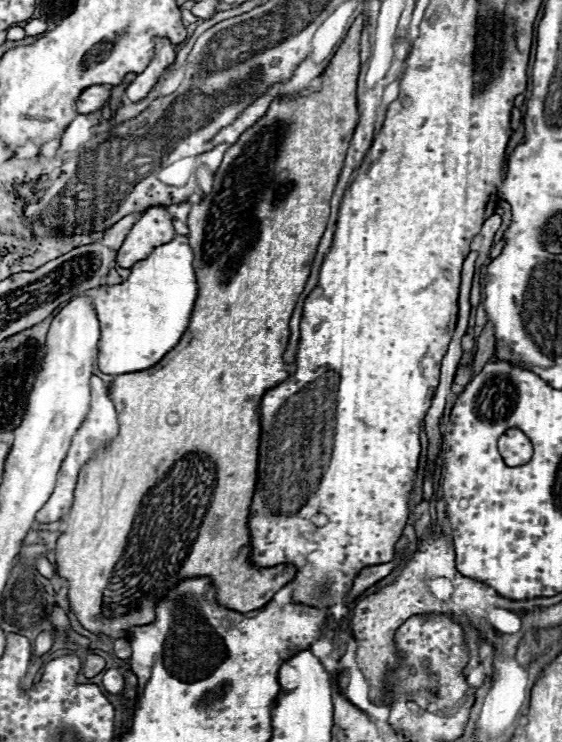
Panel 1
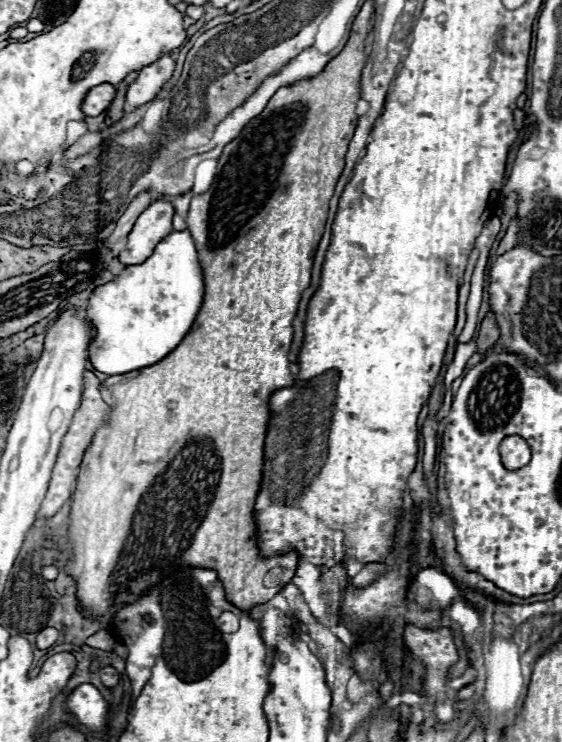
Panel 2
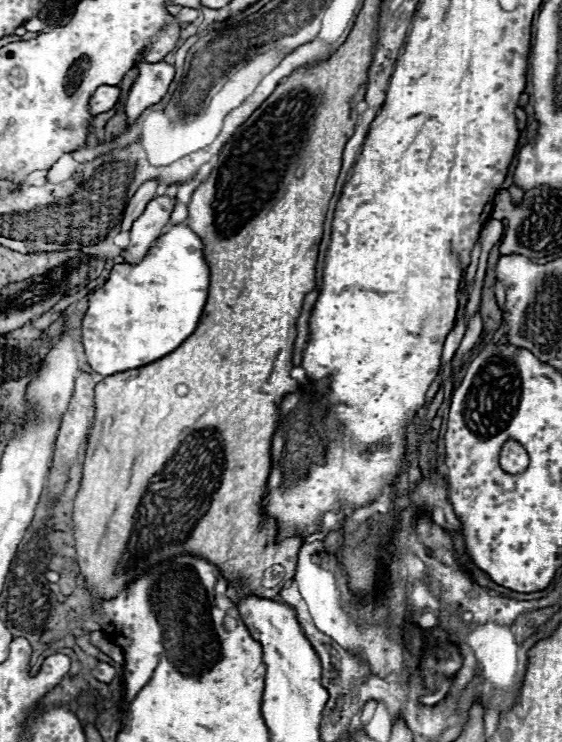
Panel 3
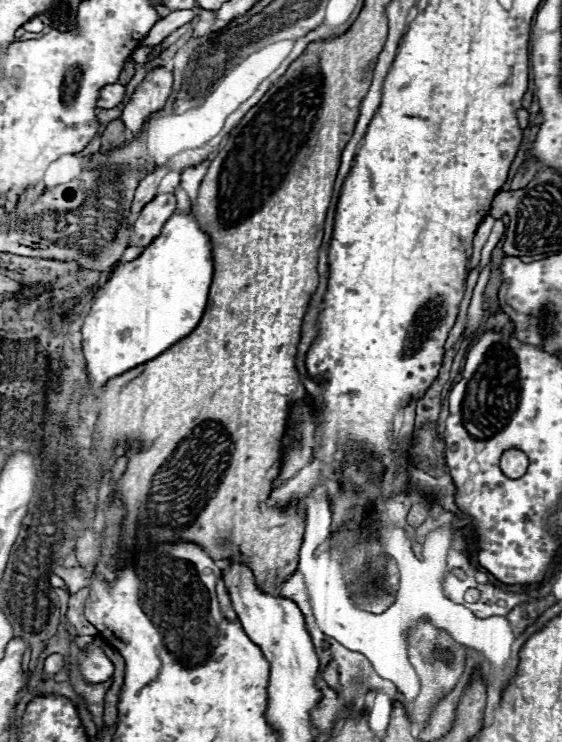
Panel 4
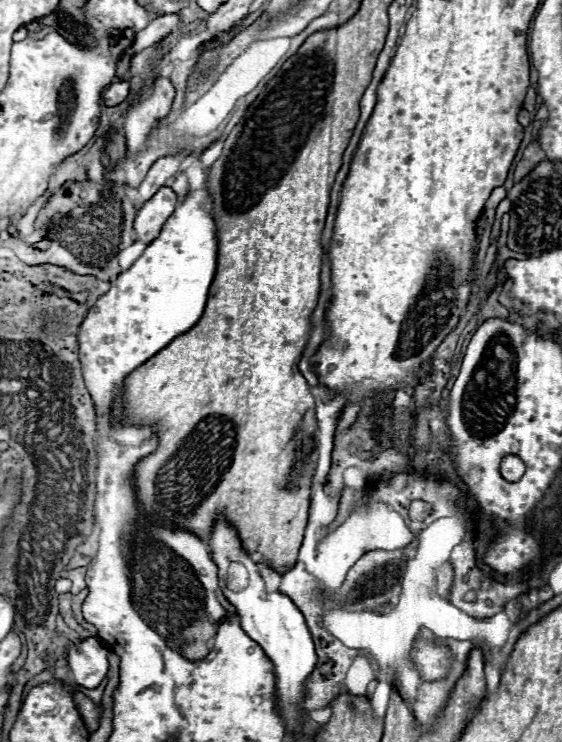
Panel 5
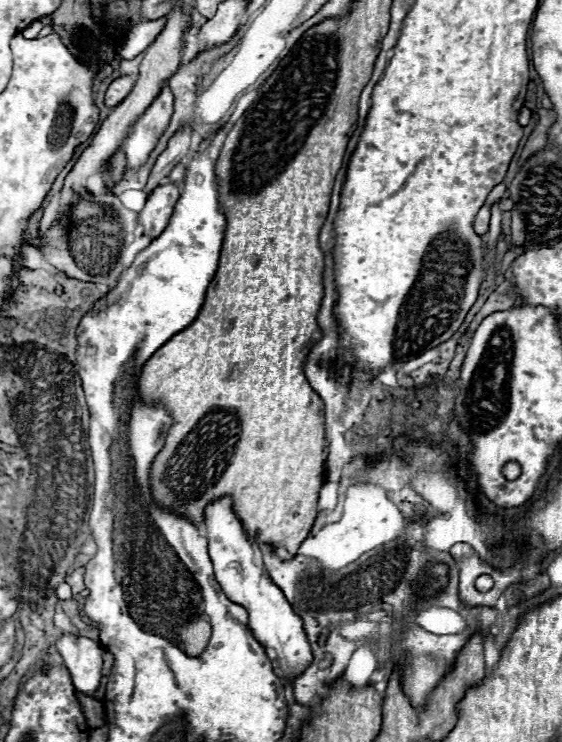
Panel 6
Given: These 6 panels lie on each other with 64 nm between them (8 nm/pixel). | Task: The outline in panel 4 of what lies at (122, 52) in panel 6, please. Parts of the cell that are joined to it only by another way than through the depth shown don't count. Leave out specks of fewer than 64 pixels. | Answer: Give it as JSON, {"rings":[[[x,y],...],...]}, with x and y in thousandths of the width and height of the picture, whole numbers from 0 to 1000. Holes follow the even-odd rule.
{"rings":[[[324,13],[324,16],[306,16],[306,19],[299,19],[295,24],[281,27],[281,30],[270,35],[270,40],[249,54],[249,62],[278,62],[278,59],[285,59],[299,46],[306,46],[313,38],[327,35],[327,32],[338,30],[342,24],[345,24],[342,13]]]}

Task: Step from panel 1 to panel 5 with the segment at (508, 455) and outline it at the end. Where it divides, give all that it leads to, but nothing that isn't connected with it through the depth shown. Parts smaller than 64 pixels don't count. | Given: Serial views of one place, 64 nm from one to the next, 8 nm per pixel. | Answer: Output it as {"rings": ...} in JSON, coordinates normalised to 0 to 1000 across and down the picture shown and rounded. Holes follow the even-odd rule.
{"rings":[[[900,615],[900,617],[893,620],[893,625],[890,625],[890,636],[893,636],[893,642],[897,642],[900,647],[918,650],[918,647],[929,644],[932,625],[929,625],[929,620],[925,620],[922,615]]]}

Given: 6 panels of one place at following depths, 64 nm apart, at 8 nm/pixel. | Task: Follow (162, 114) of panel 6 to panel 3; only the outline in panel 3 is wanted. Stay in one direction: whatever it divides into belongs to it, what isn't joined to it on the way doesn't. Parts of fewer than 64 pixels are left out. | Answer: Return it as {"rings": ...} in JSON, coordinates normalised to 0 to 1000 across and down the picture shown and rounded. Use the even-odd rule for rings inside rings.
{"rings":[[[253,84],[246,86],[246,94],[249,94],[249,102],[242,105],[231,121],[228,137],[221,143],[228,167],[238,167],[260,146],[281,140],[299,124],[299,116],[310,105],[310,89],[295,84],[278,84],[278,86]]]}

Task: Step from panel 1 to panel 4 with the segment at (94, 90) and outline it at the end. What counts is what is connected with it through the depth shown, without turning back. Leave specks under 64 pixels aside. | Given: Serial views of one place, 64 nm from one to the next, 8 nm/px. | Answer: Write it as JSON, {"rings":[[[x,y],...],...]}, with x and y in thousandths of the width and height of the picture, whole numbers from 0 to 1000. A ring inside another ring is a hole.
{"rings":[[[192,113],[192,116],[185,116],[178,121],[178,132],[174,132],[171,143],[174,146],[203,146],[203,143],[210,143],[217,137],[221,127],[224,127],[224,116],[217,116],[217,113]]]}

